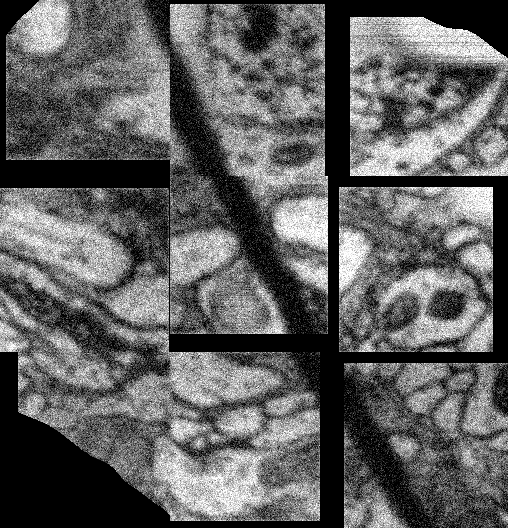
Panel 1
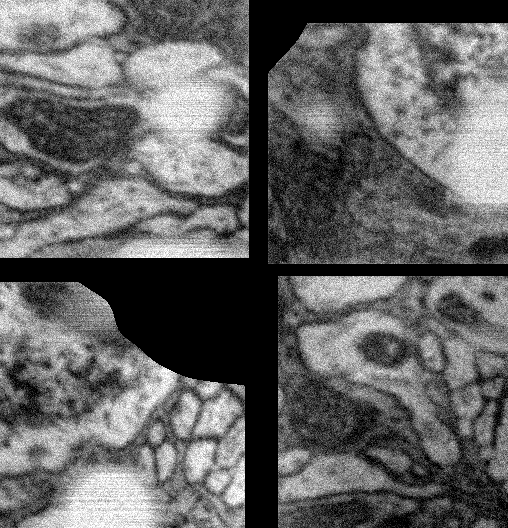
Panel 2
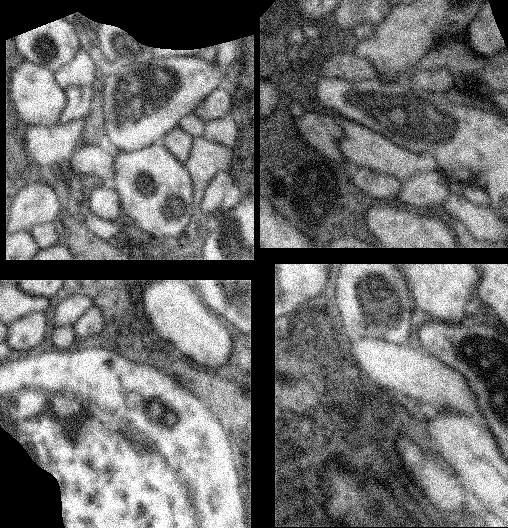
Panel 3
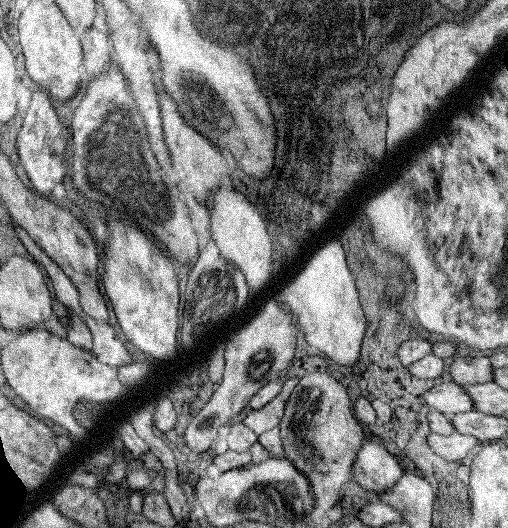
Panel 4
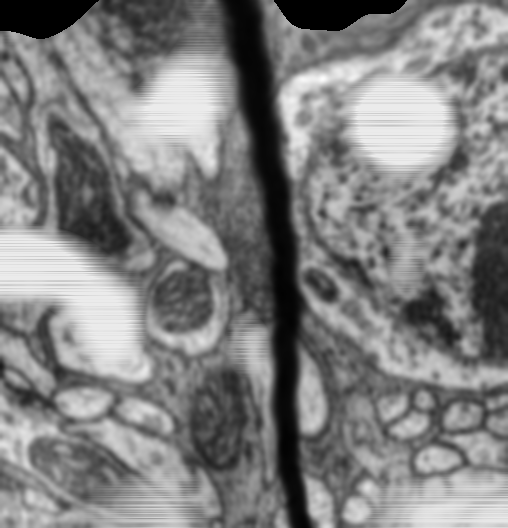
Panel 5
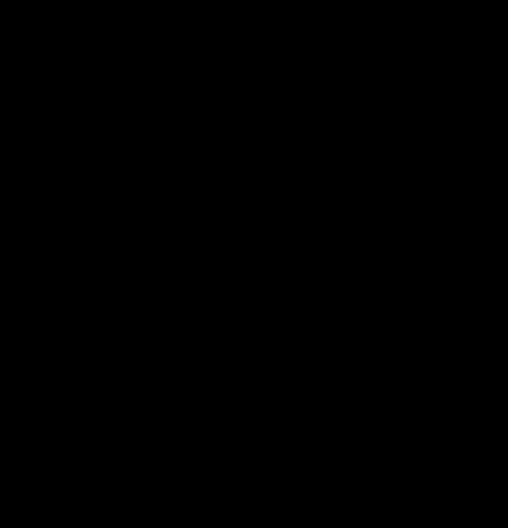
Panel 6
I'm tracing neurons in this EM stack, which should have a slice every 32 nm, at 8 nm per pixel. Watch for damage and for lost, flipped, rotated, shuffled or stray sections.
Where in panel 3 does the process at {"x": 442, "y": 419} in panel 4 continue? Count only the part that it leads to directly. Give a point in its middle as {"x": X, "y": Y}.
{"x": 45, "y": 235}

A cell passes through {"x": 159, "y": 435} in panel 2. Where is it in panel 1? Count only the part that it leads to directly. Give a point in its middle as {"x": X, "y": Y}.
{"x": 459, "y": 161}

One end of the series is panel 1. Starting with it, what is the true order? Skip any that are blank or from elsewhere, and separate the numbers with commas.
1, 3, 5, 2, 4

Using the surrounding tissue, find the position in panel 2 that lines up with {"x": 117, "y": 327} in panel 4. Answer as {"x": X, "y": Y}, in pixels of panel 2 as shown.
{"x": 205, "y": 200}

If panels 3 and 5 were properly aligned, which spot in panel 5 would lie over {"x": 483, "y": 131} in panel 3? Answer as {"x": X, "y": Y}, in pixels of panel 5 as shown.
{"x": 4, "y": 439}

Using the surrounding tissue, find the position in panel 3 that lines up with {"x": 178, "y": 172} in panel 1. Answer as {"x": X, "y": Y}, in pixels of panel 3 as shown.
{"x": 369, "y": 455}

